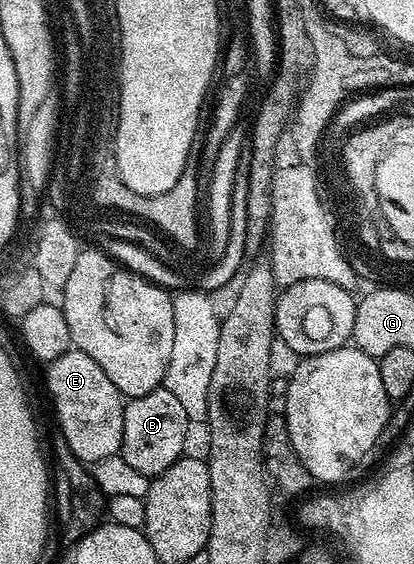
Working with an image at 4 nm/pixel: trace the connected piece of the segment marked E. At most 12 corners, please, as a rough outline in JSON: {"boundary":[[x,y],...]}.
{"boundary":[[75,348],[46,386],[70,452],[85,464],[122,448],[126,404]]}

